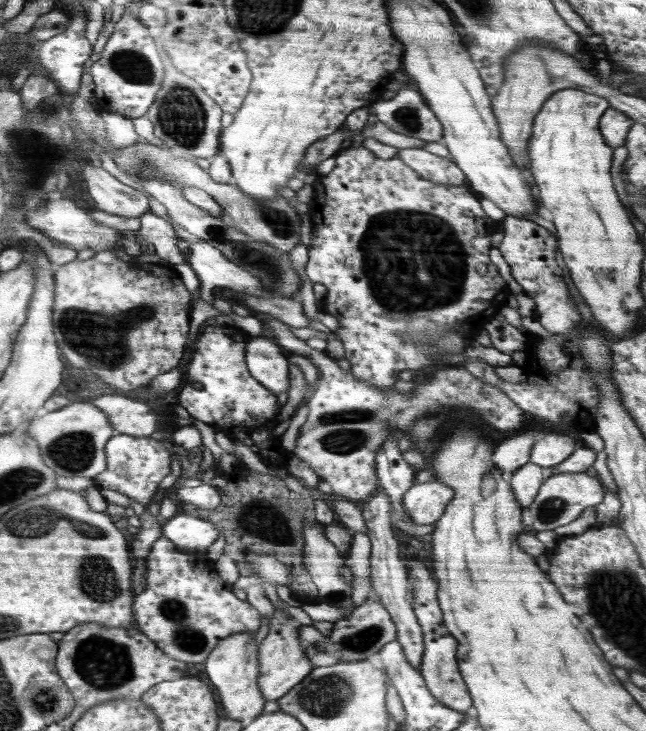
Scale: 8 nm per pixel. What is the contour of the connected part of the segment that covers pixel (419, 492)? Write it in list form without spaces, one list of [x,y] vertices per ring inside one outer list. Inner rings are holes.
[[[441,482],[417,483],[402,496],[405,513],[409,516],[409,520],[415,525],[433,525],[444,514],[446,505],[455,498],[454,489],[442,484]]]

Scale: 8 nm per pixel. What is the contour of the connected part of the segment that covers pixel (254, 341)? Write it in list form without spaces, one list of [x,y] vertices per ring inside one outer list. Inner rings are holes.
[[[256,337],[248,339],[245,349],[249,373],[275,395],[288,392],[290,363],[282,347],[267,337]]]

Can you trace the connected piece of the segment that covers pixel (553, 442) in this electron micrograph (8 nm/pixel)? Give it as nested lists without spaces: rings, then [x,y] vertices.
[[[548,433],[534,443],[530,463],[549,468],[566,460],[581,445],[575,438],[560,433]]]

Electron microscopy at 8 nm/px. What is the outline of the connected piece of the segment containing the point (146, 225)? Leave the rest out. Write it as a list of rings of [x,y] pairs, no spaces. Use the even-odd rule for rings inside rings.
[[[146,212],[139,216],[141,227],[138,232],[146,242],[154,246],[156,254],[174,266],[188,264],[184,253],[178,247],[179,237],[172,225],[165,219]]]

